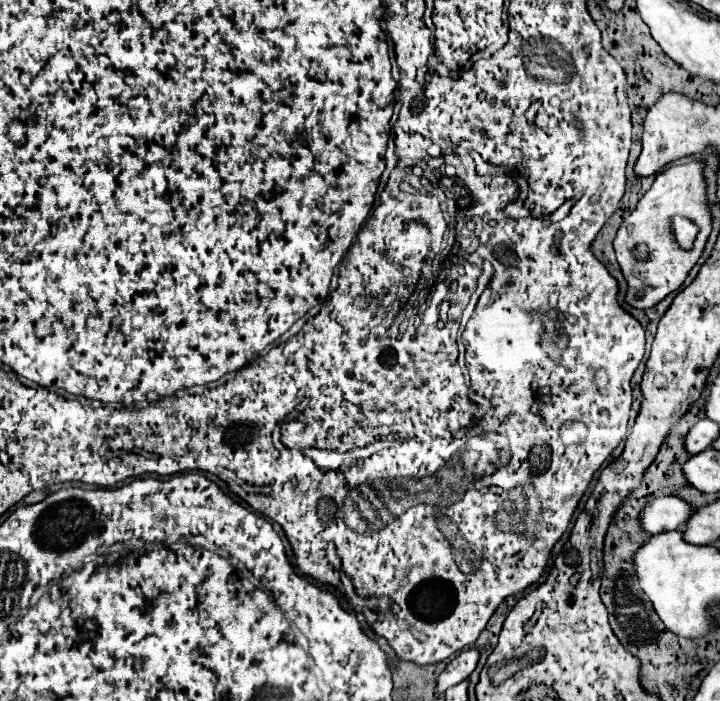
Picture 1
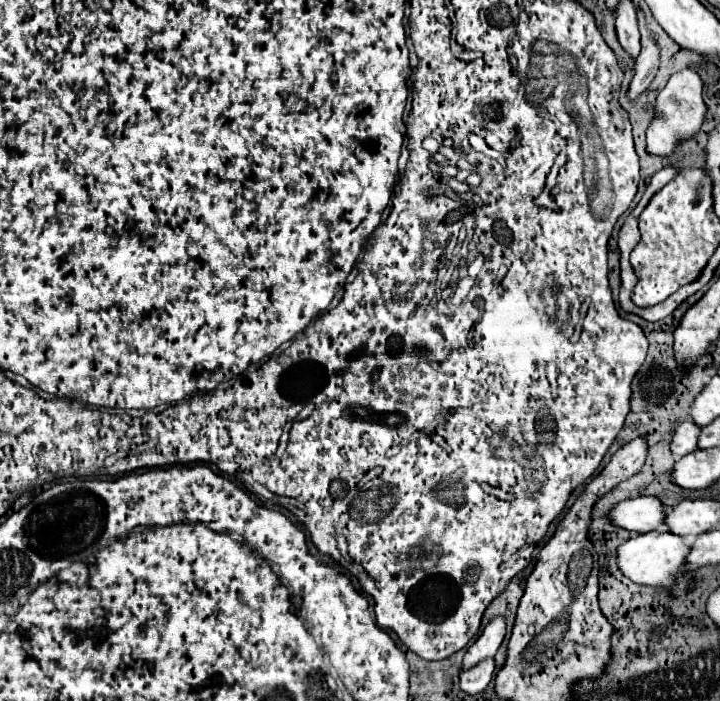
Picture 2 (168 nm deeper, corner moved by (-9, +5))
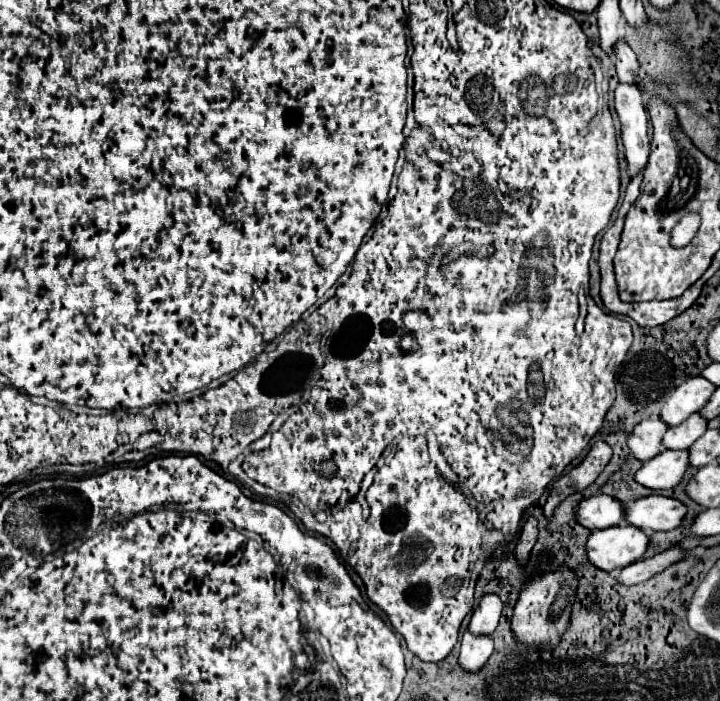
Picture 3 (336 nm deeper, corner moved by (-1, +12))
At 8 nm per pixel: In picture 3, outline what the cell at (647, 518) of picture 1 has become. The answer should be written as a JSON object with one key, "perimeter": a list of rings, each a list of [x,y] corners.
{"perimeter":[[[595,494],[577,504],[575,520],[589,530],[619,526],[625,524],[625,506],[607,494]]]}

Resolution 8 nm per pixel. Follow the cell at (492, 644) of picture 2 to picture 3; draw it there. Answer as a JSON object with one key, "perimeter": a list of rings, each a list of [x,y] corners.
{"perimeter":[[[485,594],[479,600],[479,606],[473,610],[471,622],[469,622],[469,630],[481,634],[493,634],[499,618],[501,618],[501,600],[497,594]]]}

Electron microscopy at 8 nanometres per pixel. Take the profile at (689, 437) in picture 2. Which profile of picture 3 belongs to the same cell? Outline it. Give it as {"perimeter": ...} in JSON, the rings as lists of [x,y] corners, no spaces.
{"perimeter":[[[657,418],[641,420],[627,438],[631,456],[637,458],[639,462],[645,462],[657,456],[657,452],[661,452],[661,436],[665,434],[665,428],[669,426],[665,426],[665,422]]]}

